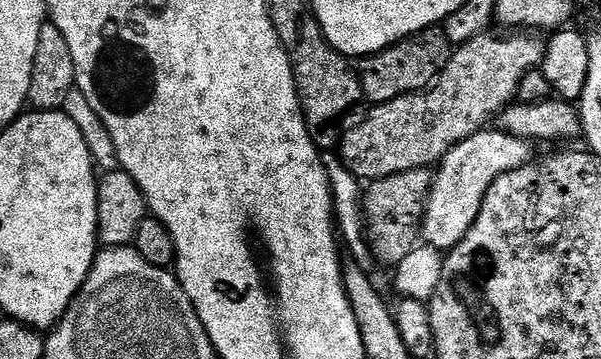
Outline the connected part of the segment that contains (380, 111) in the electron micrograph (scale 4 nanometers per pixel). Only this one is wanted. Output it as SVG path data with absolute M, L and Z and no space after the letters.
M482 31L458 44L449 57L447 67L435 84L420 93L408 93L385 101L382 105L370 104L369 110L354 125L345 129L341 137L339 156L342 163L365 183L372 183L416 169L429 169L436 166L451 151L454 145L463 143L471 135L482 132L492 119L500 118L508 105L514 104L523 79L533 69L540 69L545 58L546 38L537 31L509 31L506 37L494 31Z

